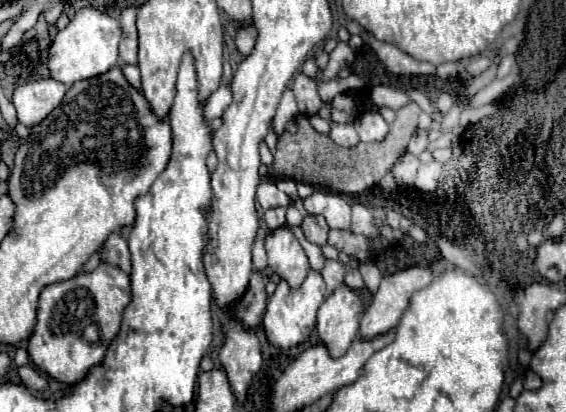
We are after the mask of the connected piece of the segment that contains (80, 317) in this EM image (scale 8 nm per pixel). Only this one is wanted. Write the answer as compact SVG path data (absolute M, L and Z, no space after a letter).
M101 264L89 274L77 274L71 280L45 286L39 296L35 330L27 342L27 352L35 366L65 384L85 378L103 360L107 346L117 336L123 310L129 302L129 276L109 264Z

